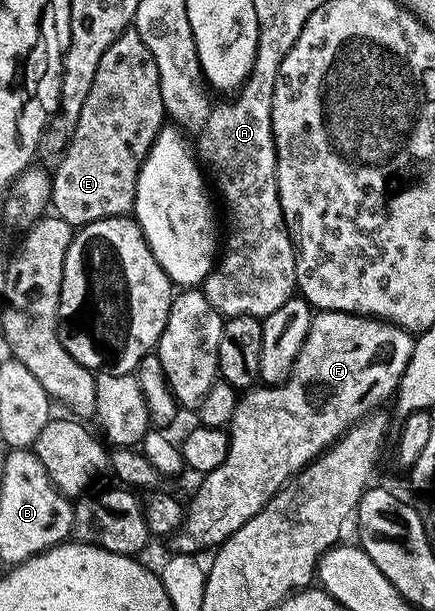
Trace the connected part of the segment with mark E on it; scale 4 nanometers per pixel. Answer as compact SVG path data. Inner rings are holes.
M128 28L116 40L112 40L112 44L108 44L108 48L104 48L104 56L100 56L100 64L96 64L96 76L92 76L92 88L88 88L88 96L84 96L84 104L80 108L76 128L68 140L66 151L57 159L58 167L52 170L49 205L52 207L53 213L57 214L60 220L68 220L68 224L75 228L87 226L89 222L96 220L129 215L134 208L134 189L138 183L138 170L142 166L142 160L146 156L146 151L150 149L150 143L153 142L155 134L166 121L164 100L160 96L160 72L156 68L156 60L152 60L152 52L148 52L148 44L144 44L144 40L140 40L138 31Z

